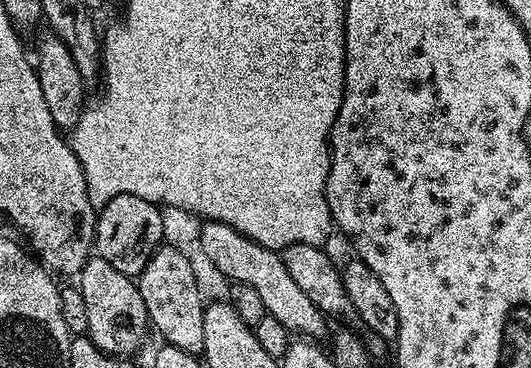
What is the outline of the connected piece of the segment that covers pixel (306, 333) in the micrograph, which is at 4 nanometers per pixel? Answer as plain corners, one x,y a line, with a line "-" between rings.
204,221
200,230
202,247
210,263
214,263
214,267
218,267
218,271
222,271
222,275
228,278
229,282
254,287
254,291
258,291
262,299
265,314
278,319
278,323
288,328
289,334
299,335
304,339
320,339
324,332
329,332
329,322
325,314
320,312
317,305
310,303
310,298
300,290
298,283
294,283
290,271
286,271
283,256
277,250
254,243
254,239
242,235
226,223

